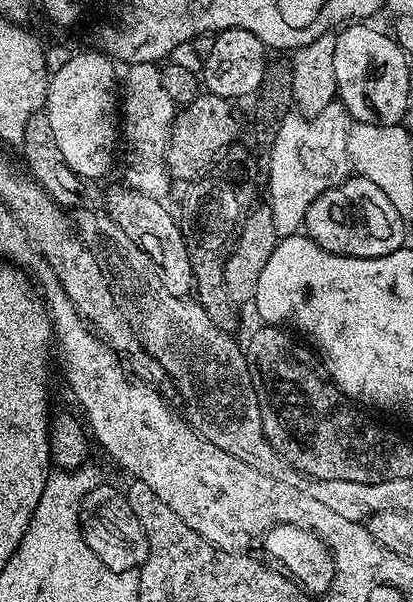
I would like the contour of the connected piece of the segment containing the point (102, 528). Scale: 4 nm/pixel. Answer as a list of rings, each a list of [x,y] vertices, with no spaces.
[[[104,481],[100,487],[95,487],[81,501],[79,510],[79,526],[83,529],[83,540],[97,553],[97,557],[105,566],[114,571],[130,571],[143,566],[145,557],[149,553],[149,541],[145,537],[145,529],[141,529],[141,521],[137,521],[137,513],[133,513],[126,494],[115,487],[110,487],[110,482]]]

